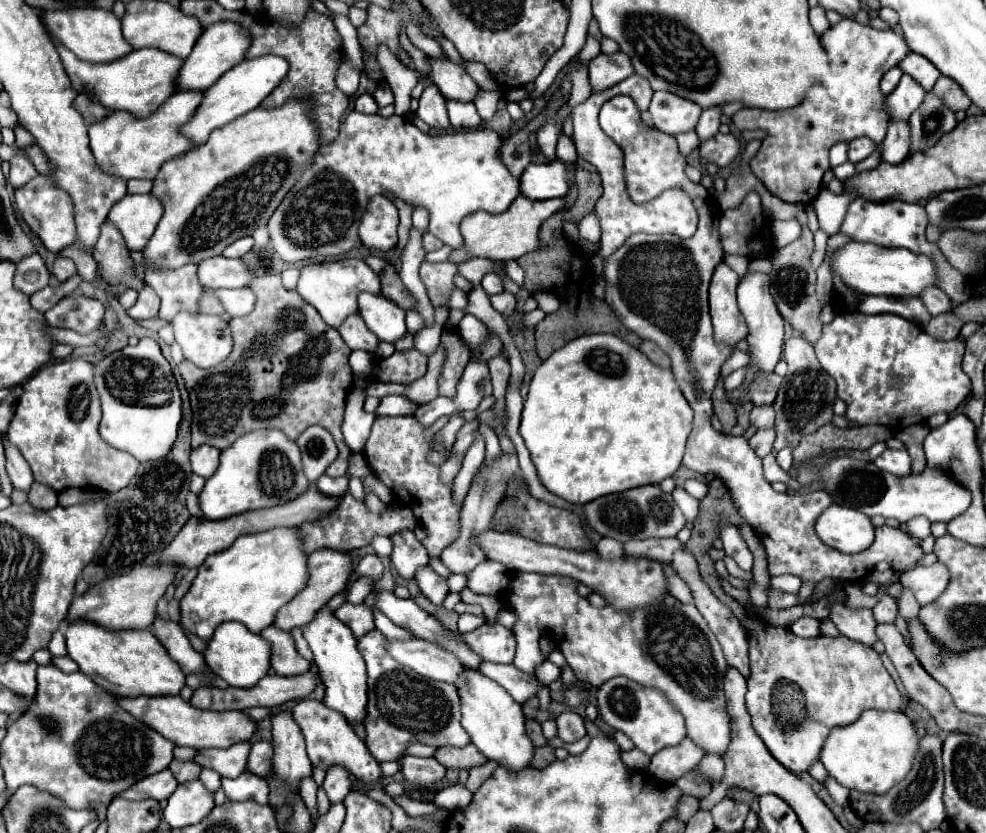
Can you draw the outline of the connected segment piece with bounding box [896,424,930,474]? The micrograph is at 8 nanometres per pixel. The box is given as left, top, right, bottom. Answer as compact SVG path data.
M920 424L920 426L904 428L896 434L896 438L904 442L904 446L906 446L906 450L912 458L912 474L920 474L928 464L926 456L924 456L924 450L922 450L922 442L924 442L928 432L930 432L930 428L926 424Z

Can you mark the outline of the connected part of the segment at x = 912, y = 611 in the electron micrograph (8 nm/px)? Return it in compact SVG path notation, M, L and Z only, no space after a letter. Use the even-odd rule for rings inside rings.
M904 590L904 592L902 592L902 598L900 598L898 606L900 606L900 616L902 616L906 622L910 622L910 620L914 620L914 618L918 616L920 604L916 602L916 598L912 596L910 590Z

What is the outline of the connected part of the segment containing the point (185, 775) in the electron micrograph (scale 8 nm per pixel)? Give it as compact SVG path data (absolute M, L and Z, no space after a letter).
M172 760L168 770L172 770L174 778L178 780L178 784L184 784L184 782L190 782L190 780L196 780L198 774L200 774L200 766L196 762L182 762L182 760Z

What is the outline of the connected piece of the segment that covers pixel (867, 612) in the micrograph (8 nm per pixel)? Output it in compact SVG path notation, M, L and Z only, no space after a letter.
M832 604L830 620L836 624L840 634L844 634L856 642L862 642L866 646L874 646L878 642L878 636L876 636L878 622L874 620L870 608L852 610L848 606Z

